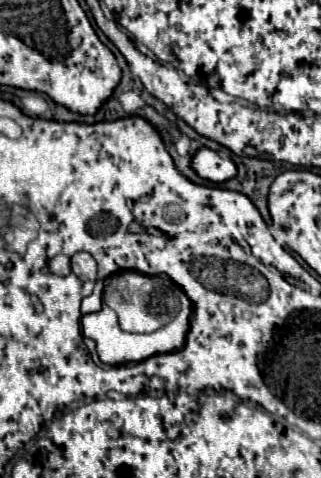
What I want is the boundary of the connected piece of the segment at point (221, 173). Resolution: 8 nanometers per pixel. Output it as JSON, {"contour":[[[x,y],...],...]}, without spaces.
{"contour":[[[200,147],[192,155],[190,167],[194,169],[196,175],[200,175],[202,179],[208,179],[212,183],[224,183],[224,181],[236,177],[236,173],[238,173],[236,163],[232,159],[224,159],[208,147]]]}

